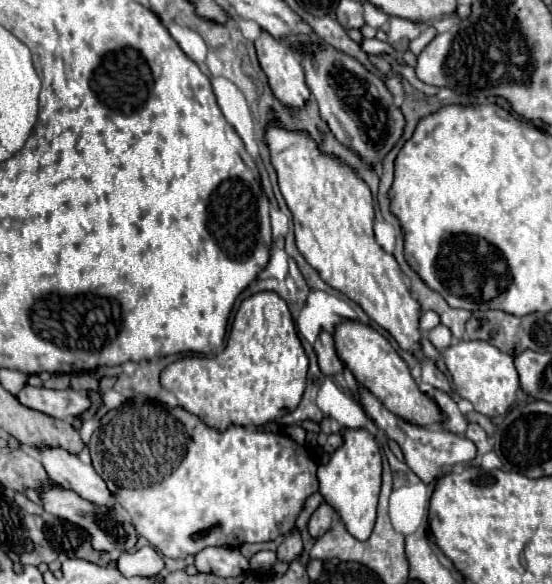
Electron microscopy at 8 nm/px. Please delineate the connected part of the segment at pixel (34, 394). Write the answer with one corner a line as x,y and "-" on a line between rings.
23,387
17,399
21,405
41,411
55,419
77,417
91,407
91,399
87,397
87,393
75,391
75,389
57,391
57,389
45,389
45,387

